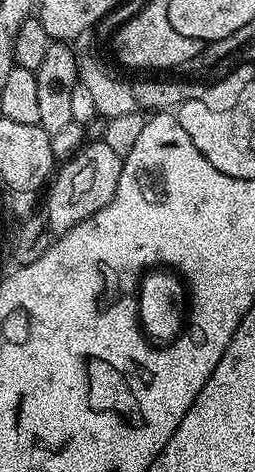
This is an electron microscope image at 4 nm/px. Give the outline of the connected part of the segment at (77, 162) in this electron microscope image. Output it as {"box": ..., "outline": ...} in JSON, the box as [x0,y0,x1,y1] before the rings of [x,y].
{"box":[45,140,123,235],"outline":[[[103,140],[90,142],[88,141],[78,154],[66,159],[50,179],[49,189],[46,191],[48,194],[45,222],[56,235],[66,234],[86,218],[101,212],[101,208],[105,208],[105,204],[109,204],[109,200],[113,200],[117,192],[117,180],[121,180],[123,158],[113,152]]]}

